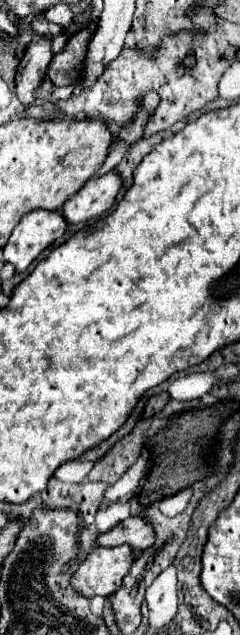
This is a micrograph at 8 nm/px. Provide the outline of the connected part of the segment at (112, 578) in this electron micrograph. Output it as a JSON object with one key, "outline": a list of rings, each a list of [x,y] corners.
{"outline":[[[96,546],[72,574],[72,588],[84,598],[108,598],[112,592],[116,592],[116,588],[120,588],[122,578],[128,574],[128,566],[132,566],[132,560],[132,550],[128,546]]]}

